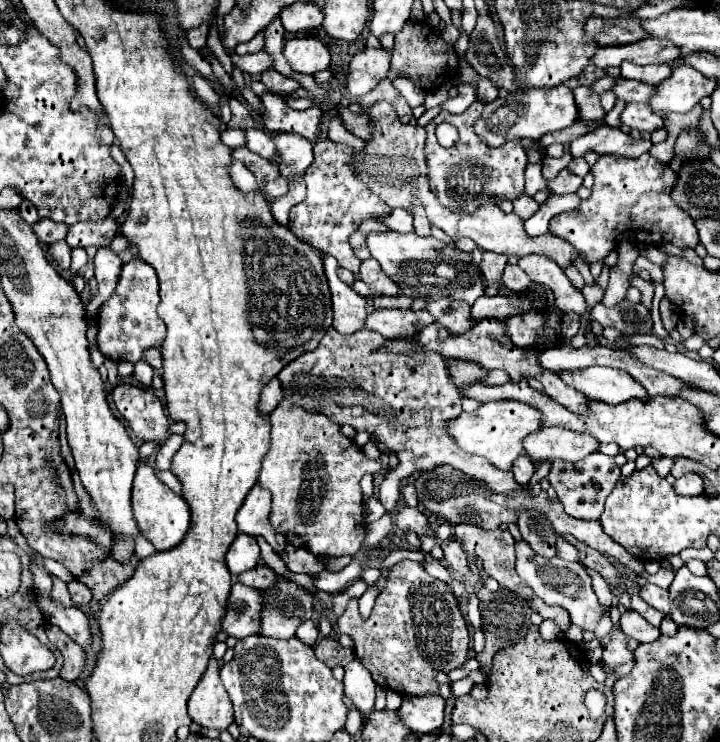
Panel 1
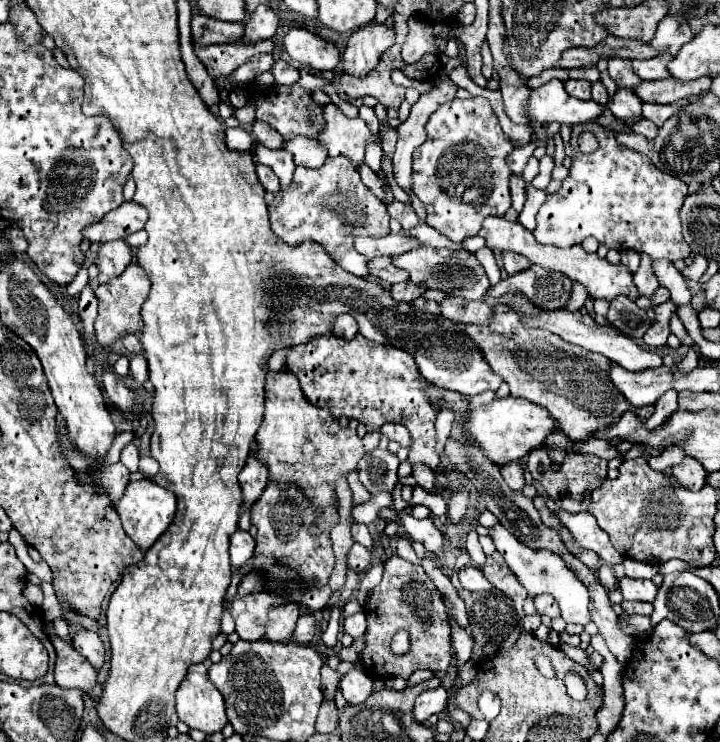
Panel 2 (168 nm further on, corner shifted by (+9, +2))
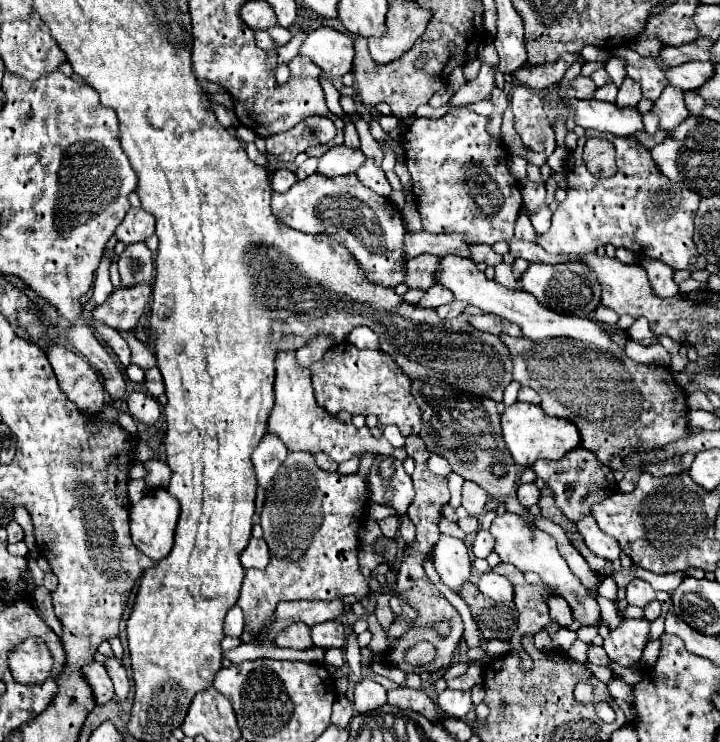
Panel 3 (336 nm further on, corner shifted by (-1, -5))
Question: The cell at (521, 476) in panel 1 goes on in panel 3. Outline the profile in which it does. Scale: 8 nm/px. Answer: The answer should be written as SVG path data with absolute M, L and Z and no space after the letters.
M520 483L518 499L524 507L530 507L530 505L538 503L538 497L540 497L540 489L534 483Z

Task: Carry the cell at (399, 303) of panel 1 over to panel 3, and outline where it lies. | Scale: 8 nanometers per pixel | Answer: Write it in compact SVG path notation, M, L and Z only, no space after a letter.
M432 285L428 291L424 291L424 297L418 301L422 307L430 307L430 309L436 309L440 305L446 305L450 303L454 297L452 297L452 291L444 289L442 285Z

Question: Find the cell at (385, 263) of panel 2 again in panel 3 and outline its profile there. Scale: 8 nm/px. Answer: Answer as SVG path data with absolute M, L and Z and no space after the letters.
M422 255L406 261L406 275L404 275L404 285L408 289L422 289L426 291L428 287L434 285L434 271L438 269L440 257L432 255Z

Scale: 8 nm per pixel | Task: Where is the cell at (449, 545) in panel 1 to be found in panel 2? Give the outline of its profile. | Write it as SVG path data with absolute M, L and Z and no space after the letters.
M468 566L458 572L460 584L468 591L490 591L492 584L486 580L478 566Z

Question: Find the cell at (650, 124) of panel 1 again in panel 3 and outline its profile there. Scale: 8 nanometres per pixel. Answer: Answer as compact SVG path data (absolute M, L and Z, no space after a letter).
M630 77L624 79L624 83L620 85L618 89L618 99L616 99L616 105L620 109L626 109L626 107L638 107L638 101L642 99L642 89L636 81L632 81Z

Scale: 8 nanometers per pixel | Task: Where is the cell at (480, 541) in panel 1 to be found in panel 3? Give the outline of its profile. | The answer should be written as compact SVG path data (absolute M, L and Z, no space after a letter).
M500 563L494 567L494 571L510 579L510 583L514 585L514 603L520 613L520 621L518 621L520 637L536 635L548 621L548 605L540 589L526 583L524 575L514 565Z

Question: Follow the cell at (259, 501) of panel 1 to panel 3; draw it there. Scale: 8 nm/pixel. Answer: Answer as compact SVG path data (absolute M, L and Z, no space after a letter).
M266 433L264 439L260 441L260 445L256 447L256 451L252 453L252 463L254 463L254 471L256 471L256 479L258 485L268 489L276 471L280 469L280 465L284 463L284 457L288 455L284 443L272 435Z

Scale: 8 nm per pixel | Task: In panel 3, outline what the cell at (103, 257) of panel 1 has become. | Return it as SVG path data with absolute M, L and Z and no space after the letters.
M144 243L128 245L118 257L118 271L120 271L122 287L132 287L144 281L152 281L154 279L152 253Z

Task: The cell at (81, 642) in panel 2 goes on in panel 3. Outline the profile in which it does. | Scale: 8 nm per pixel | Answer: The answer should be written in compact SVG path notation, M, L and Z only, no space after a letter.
M108 657L106 663L104 663L104 667L106 667L106 671L108 671L108 675L110 675L112 683L114 683L116 697L118 697L118 699L124 699L124 697L128 695L128 689L130 689L126 669L122 667L122 663L120 663L116 657Z

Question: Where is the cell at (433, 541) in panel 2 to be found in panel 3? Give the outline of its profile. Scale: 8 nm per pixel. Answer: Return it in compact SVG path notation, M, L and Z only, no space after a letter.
M440 535L432 549L432 563L442 581L456 593L460 585L470 577L470 557L462 539Z

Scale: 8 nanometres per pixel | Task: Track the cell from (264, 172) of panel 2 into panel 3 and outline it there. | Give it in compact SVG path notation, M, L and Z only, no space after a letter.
M278 169L272 175L272 189L278 193L286 193L294 183L296 183L296 175L288 169Z

